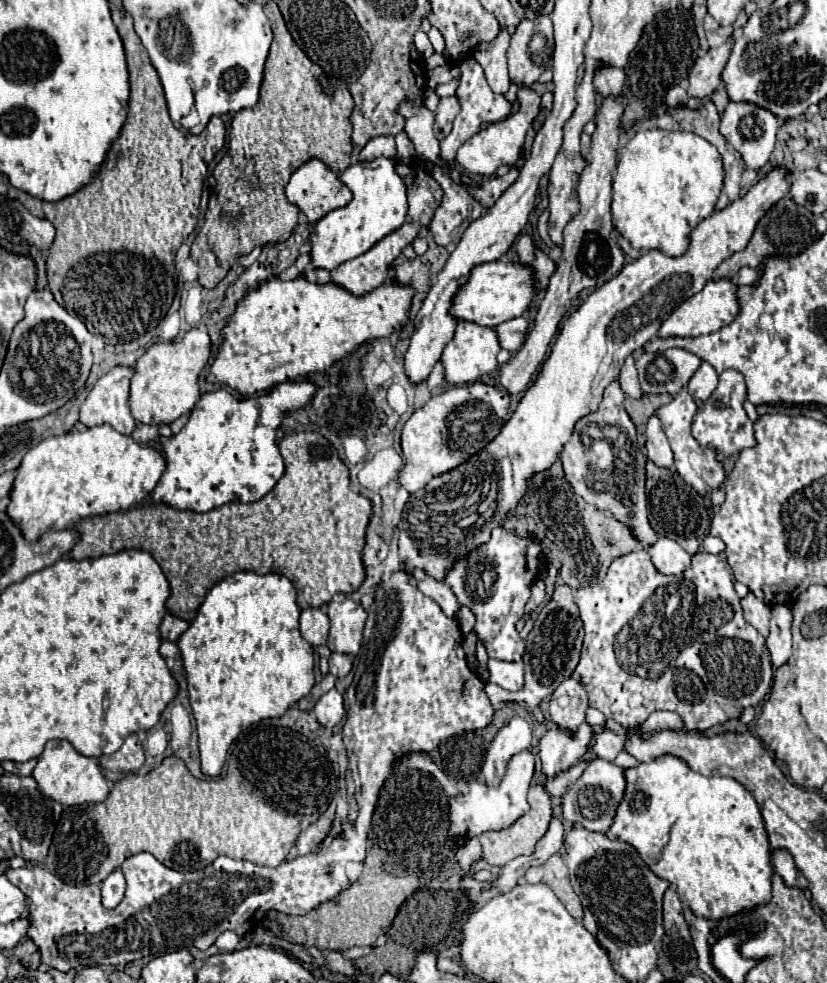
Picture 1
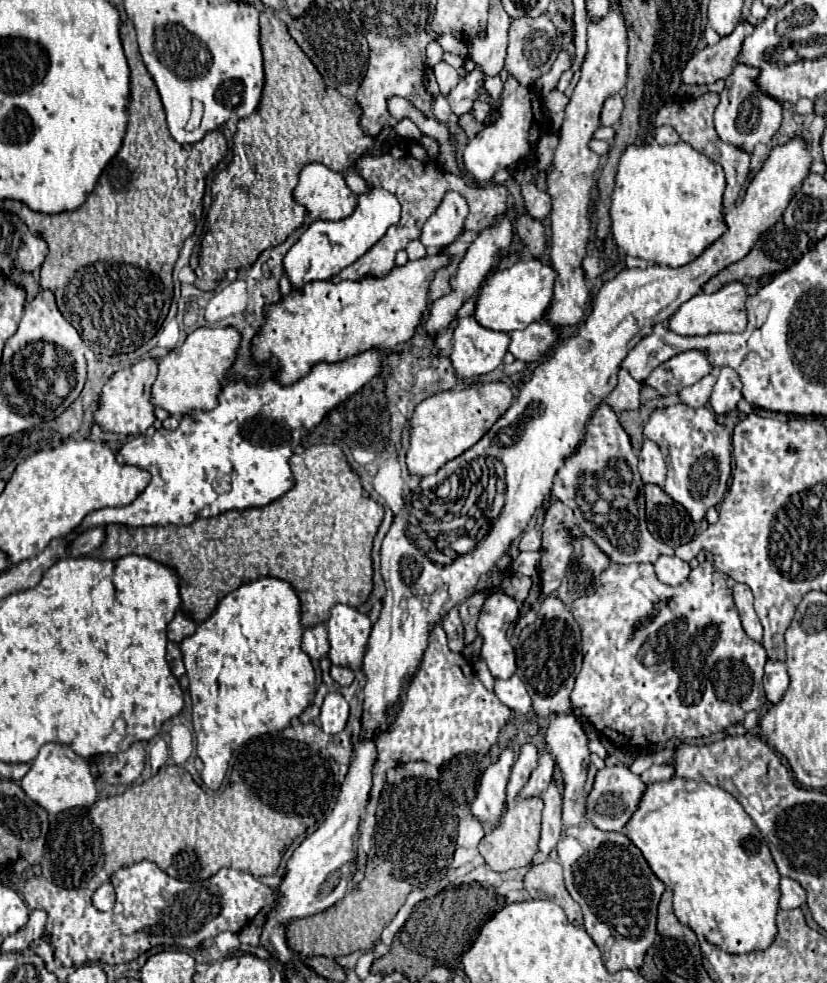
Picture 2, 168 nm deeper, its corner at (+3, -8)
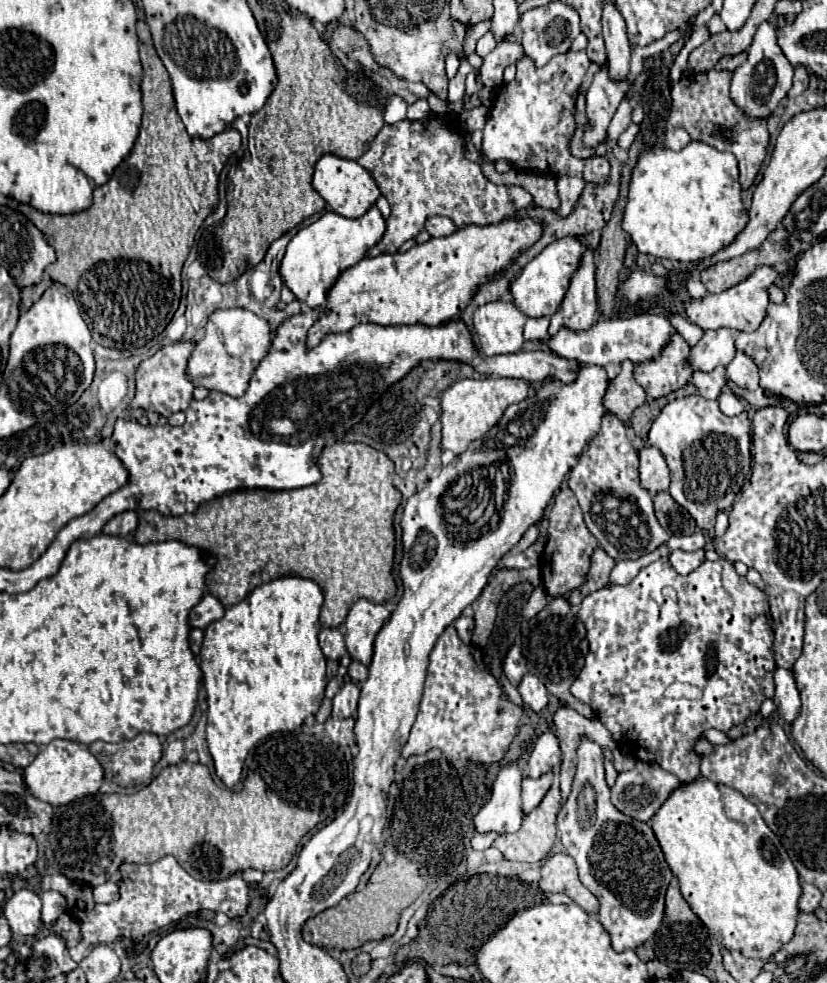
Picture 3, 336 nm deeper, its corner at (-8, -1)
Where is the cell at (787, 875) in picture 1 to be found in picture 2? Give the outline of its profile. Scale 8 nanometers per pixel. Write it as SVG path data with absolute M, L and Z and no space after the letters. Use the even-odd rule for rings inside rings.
M781 878L781 900L783 910L793 910L805 904L805 890L791 878Z

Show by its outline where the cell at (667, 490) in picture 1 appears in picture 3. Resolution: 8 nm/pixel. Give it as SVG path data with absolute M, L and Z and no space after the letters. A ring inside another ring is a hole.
M660 491L654 497L654 509L660 525L668 535L692 535L696 531L696 523L690 519L690 513L684 507L678 507L670 493Z

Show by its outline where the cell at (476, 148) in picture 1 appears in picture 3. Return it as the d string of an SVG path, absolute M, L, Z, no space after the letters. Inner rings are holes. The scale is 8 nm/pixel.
M568 51L550 59L548 65L536 67L530 57L518 61L516 79L504 83L494 93L490 119L484 127L482 153L490 163L506 159L516 169L540 171L554 177L578 175L586 181L606 181L610 165L604 157L576 159L568 153L568 141L574 133L574 103L586 75L590 59L586 51Z

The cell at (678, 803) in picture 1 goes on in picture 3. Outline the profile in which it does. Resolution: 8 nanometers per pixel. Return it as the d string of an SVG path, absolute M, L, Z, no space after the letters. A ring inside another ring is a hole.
M698 777L692 783L682 783L682 787L672 791L670 799L662 803L658 815L650 819L650 827L662 847L666 863L680 883L682 897L718 943L726 949L742 951L746 957L768 959L792 939L800 897L798 871L778 837L764 823L756 805L740 791L726 785L718 787L704 777Z

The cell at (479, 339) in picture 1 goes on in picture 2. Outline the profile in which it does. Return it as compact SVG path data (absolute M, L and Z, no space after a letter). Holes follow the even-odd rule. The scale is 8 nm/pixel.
M475 316L459 320L453 338L455 344L451 352L451 364L461 378L493 372L503 362L511 342L507 332L485 328L475 320Z

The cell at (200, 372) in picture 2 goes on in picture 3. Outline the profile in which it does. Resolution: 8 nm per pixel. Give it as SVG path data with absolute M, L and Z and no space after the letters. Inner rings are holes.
M218 309L206 323L206 335L194 343L186 377L194 383L194 387L206 387L208 391L242 397L248 389L248 381L254 369L266 357L270 345L270 325L264 319L248 309Z

